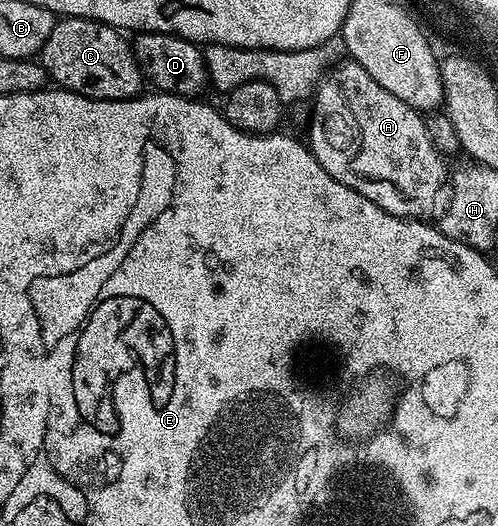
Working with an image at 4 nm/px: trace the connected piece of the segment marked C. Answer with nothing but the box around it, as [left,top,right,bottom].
[38,16,146,100]

